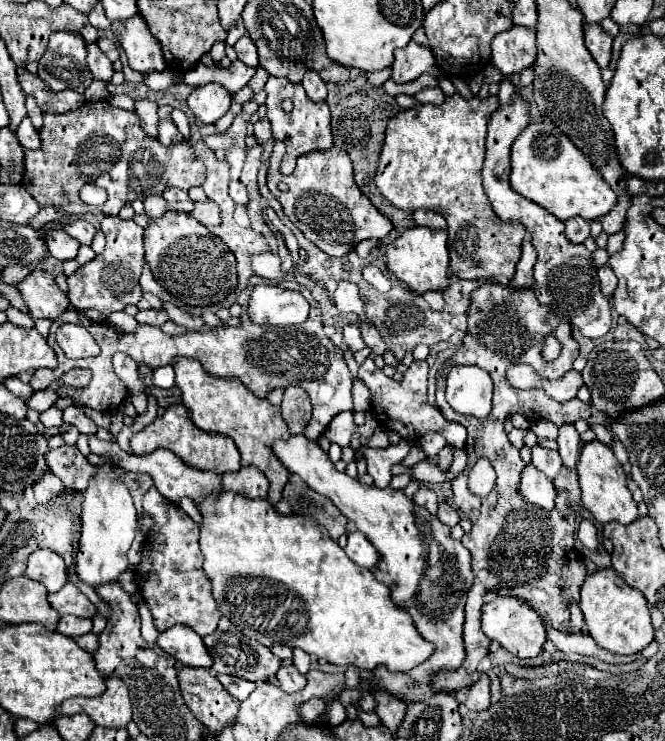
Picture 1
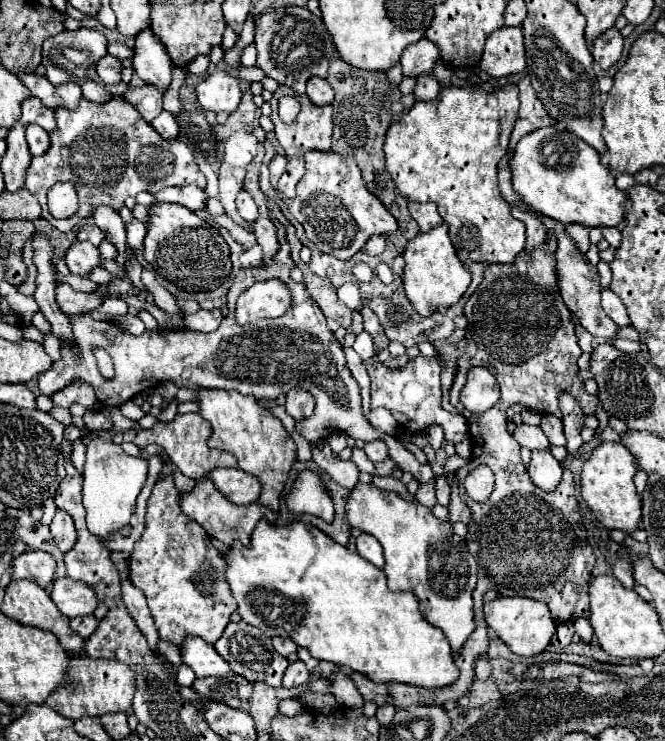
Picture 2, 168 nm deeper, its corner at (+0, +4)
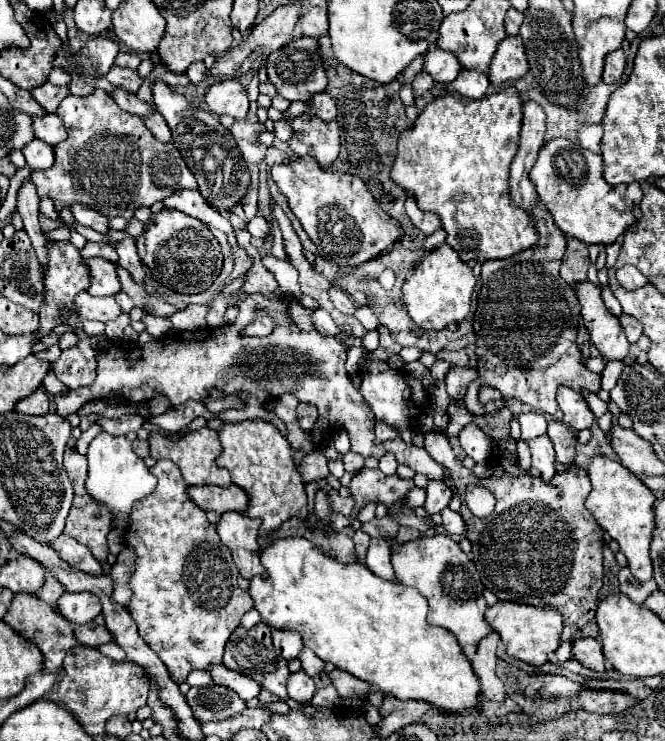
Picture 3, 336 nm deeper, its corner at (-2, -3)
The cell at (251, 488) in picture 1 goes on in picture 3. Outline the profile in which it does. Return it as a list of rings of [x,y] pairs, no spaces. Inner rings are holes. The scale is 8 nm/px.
[[[234,484],[220,488],[220,486],[188,486],[188,498],[194,500],[206,512],[226,514],[226,512],[242,512],[248,506],[244,490],[236,488]]]

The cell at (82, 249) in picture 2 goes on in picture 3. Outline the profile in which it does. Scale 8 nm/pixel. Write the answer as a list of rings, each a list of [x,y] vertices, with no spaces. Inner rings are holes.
[[[86,260],[88,268],[92,268],[92,284],[88,294],[92,296],[116,296],[120,292],[120,282],[116,276],[116,266],[106,260]]]

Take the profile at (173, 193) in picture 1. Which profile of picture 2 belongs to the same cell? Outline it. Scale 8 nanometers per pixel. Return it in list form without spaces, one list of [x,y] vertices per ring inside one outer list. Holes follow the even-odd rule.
[[[186,185],[186,187],[166,187],[162,191],[156,193],[158,201],[166,201],[166,203],[182,203],[184,207],[196,211],[204,205],[206,193],[202,189],[198,189],[196,185]]]

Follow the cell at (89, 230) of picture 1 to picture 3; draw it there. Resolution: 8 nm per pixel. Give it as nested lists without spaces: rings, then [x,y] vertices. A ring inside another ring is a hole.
[[[88,242],[80,252],[82,252],[84,258],[104,258],[104,260],[114,262],[114,264],[118,262],[116,250],[114,250],[110,244],[106,244],[106,242],[100,242],[100,244],[92,244],[92,242]]]

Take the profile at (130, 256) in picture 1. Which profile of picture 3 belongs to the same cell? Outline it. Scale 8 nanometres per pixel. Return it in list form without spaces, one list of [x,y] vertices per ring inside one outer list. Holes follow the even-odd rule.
[[[72,204],[70,210],[72,210],[78,224],[88,226],[88,228],[100,232],[100,234],[108,232],[108,220],[106,220],[106,216],[100,216],[100,212],[96,212],[96,210],[92,210],[84,204]]]

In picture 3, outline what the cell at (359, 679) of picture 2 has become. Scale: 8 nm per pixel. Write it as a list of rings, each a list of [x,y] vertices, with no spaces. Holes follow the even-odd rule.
[[[334,668],[332,672],[328,672],[328,676],[330,676],[332,684],[336,686],[336,690],[338,690],[338,694],[342,698],[350,698],[352,694],[362,694],[362,692],[370,690],[370,686],[366,682],[362,682],[356,676],[352,676],[348,672],[342,672],[338,668]]]

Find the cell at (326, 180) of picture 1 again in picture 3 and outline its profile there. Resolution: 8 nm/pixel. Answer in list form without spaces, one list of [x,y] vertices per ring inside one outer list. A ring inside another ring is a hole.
[[[306,156],[292,164],[274,165],[272,178],[316,244],[318,254],[326,260],[330,258],[330,262],[358,266],[380,256],[404,234],[400,224],[380,208],[358,176],[324,170],[314,158]]]

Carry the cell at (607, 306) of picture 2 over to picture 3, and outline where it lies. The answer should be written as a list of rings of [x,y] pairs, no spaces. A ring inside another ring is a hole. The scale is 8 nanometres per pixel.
[[[622,314],[618,320],[620,320],[622,330],[624,330],[624,334],[626,334],[626,338],[628,338],[630,342],[636,342],[636,340],[642,336],[642,328],[640,328],[640,322],[638,322],[636,318]]]

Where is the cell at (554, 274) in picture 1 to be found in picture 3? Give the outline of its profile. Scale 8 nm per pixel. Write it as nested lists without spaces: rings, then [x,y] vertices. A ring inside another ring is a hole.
[[[592,282],[578,284],[576,296],[582,306],[582,318],[586,328],[592,334],[592,344],[598,348],[602,358],[608,360],[624,360],[628,356],[628,340],[620,328],[618,318],[614,318],[600,296],[600,288]]]

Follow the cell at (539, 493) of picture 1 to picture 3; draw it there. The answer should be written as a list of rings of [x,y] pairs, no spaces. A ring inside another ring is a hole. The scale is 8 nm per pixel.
[[[544,434],[540,438],[530,440],[528,444],[530,444],[530,452],[532,452],[532,466],[540,468],[544,482],[548,482],[550,476],[556,474],[556,470],[554,470],[556,460],[554,460],[554,448],[552,448],[550,438]]]

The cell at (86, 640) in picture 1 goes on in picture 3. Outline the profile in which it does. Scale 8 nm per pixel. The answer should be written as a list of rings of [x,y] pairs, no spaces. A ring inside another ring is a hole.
[[[16,594],[4,616],[4,622],[10,624],[20,636],[34,642],[40,648],[40,652],[44,654],[44,672],[50,672],[50,674],[56,674],[62,668],[62,660],[64,660],[66,652],[72,650],[72,646],[76,644],[70,622],[66,618],[58,616],[52,606],[48,606],[46,602],[38,600],[32,594]]]

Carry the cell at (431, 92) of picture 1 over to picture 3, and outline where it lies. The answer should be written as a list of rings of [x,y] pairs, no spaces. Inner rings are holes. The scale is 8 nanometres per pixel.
[[[420,72],[420,74],[414,76],[414,80],[412,80],[414,96],[420,96],[420,94],[424,94],[426,90],[432,90],[432,88],[434,88],[434,80],[432,80],[432,76],[428,76],[426,72]]]

